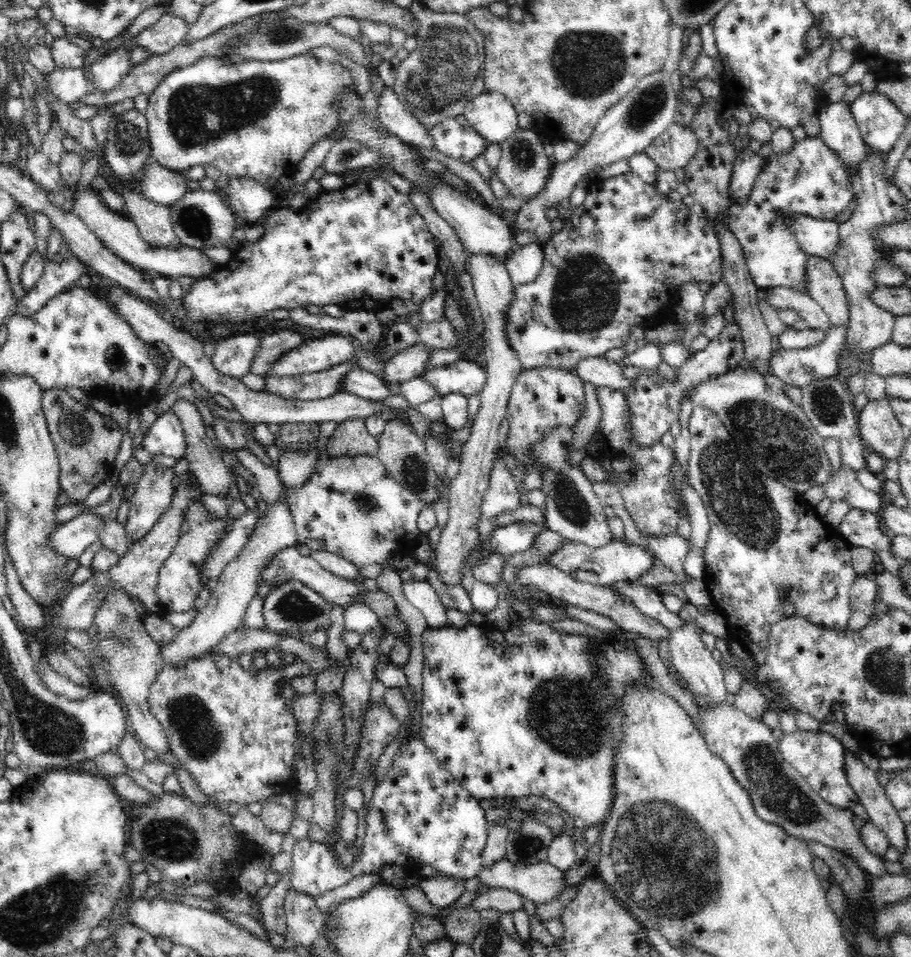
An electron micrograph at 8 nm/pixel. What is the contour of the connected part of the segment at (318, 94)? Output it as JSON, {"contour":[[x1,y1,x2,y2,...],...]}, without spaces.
{"contour":[[306,52,278,61,244,61,232,64,225,58,204,56,194,64,174,70,149,94,146,119,154,160,186,173,192,166,216,166,223,176,250,178,272,188,278,178,295,172,300,159,339,126,341,109,334,103,340,88,354,90,354,78,338,62,318,60]]}

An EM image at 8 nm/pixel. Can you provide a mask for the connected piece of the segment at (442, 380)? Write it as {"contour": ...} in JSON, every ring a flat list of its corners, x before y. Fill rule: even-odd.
{"contour":[[466,356,452,364,432,368,424,372,422,377,436,387,442,397,450,393,474,396,483,389,486,369,480,361]]}

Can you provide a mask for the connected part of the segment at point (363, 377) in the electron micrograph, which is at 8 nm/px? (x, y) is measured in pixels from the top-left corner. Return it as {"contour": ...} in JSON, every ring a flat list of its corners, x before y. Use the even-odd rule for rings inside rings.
{"contour":[[356,367,343,376,339,390,349,391,369,401,379,401,391,395,389,387,390,385,386,384,382,377]]}

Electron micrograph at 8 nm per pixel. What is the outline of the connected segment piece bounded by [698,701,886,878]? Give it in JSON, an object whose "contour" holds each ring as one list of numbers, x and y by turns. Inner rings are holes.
{"contour":[[726,701,706,708,698,706,698,711,709,751,728,765,764,822,780,825,790,836,805,843,819,842,851,856,872,878,886,875,882,857,871,853,862,843,861,829,852,821,854,813,849,808,838,808,826,802,810,787,810,783,780,754,779,742,773,738,771,728]]}

